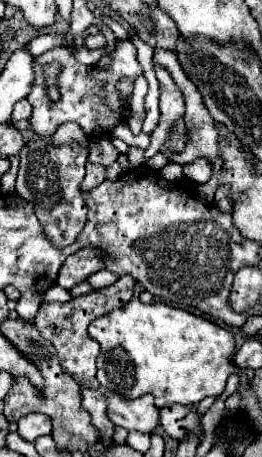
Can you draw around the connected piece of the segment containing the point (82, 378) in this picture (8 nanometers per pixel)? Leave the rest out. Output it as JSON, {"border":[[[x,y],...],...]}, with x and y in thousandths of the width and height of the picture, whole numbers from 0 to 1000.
{"border":[[[462,604],[447,608],[439,621],[385,630],[385,635],[347,635],[324,648],[271,652],[263,661],[164,661],[149,670],[149,683],[134,691],[134,713],[172,735],[218,766],[233,805],[248,805],[256,818],[271,818],[302,840],[340,845],[340,849],[378,849],[378,836],[363,827],[363,792],[385,770],[385,757],[332,731],[332,718],[355,700],[416,687],[439,674],[469,674],[500,652],[515,635],[515,613],[508,604]]]}

